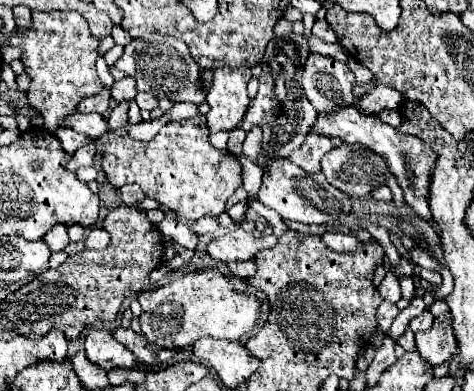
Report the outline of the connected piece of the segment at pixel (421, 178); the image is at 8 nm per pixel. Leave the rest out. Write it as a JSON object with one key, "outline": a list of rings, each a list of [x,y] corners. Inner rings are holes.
{"outline":[[[343,106],[341,110],[335,110],[333,114],[317,114],[317,122],[313,126],[313,130],[317,134],[323,134],[323,136],[339,136],[341,140],[345,140],[347,144],[353,144],[353,142],[361,142],[363,146],[371,148],[373,152],[381,154],[387,158],[393,174],[397,176],[397,182],[399,186],[403,188],[403,194],[405,194],[405,202],[409,206],[413,206],[413,210],[427,222],[431,222],[431,212],[429,212],[429,200],[427,200],[427,186],[429,186],[429,170],[437,158],[437,154],[425,146],[419,138],[415,136],[403,136],[403,134],[397,134],[395,128],[391,128],[389,124],[383,124],[377,116],[371,116],[371,114],[365,114],[361,112],[359,106]],[[405,160],[409,160],[411,168],[413,168],[413,188],[409,188],[409,180],[405,176]]]}

